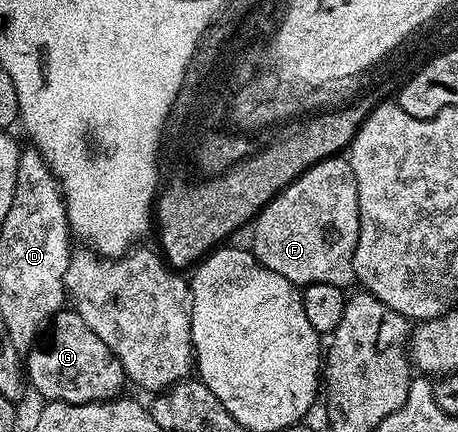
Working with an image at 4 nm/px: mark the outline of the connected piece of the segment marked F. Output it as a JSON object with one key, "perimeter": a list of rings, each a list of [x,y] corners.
{"perimeter":[[[347,158],[323,159],[303,171],[261,209],[251,231],[250,250],[259,263],[266,265],[266,269],[274,269],[274,273],[282,273],[297,288],[312,283],[351,288],[356,283],[354,249],[358,245],[360,210],[358,185]]]}

